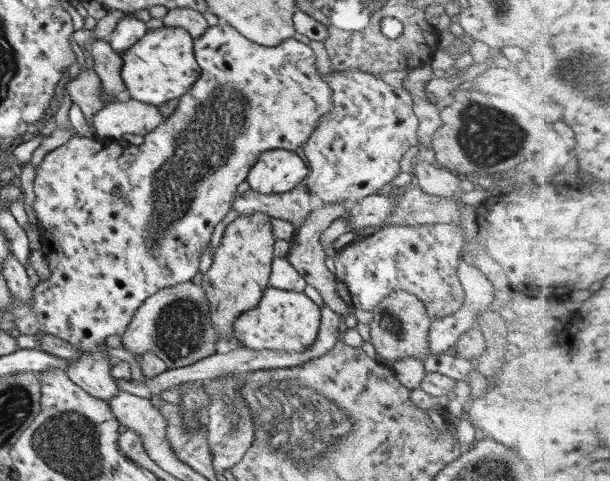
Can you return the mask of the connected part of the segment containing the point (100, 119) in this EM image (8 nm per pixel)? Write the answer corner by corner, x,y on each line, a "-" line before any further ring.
134,99
116,100
111,104
106,104
103,109
93,115
91,128
96,133
96,139
120,141
123,134
145,135
161,125
166,120
165,116
159,114
159,110
154,105
144,104

